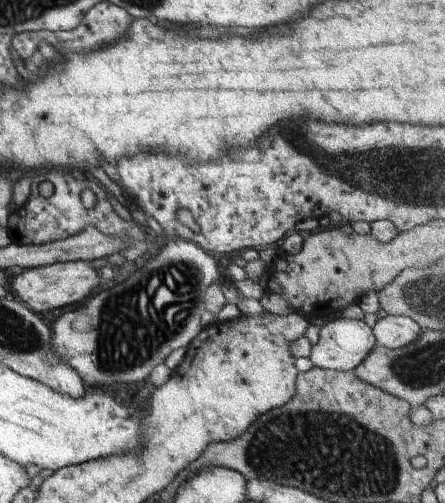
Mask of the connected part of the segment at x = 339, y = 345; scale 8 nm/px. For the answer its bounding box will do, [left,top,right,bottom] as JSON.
[309,317,375,371]

